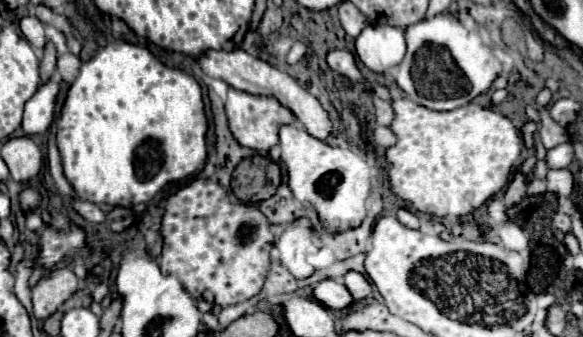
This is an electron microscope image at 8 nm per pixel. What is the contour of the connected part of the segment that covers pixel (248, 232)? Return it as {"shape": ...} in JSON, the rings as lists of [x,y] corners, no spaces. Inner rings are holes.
{"shape":[[[196,176],[194,180],[180,186],[174,194],[170,194],[164,202],[160,236],[162,256],[158,260],[158,266],[162,274],[174,274],[194,300],[206,300],[208,304],[224,308],[240,304],[262,290],[266,274],[270,270],[270,250],[274,244],[270,222],[260,212],[258,204],[244,204],[240,200],[234,200],[232,192],[222,188],[220,182]]]}

